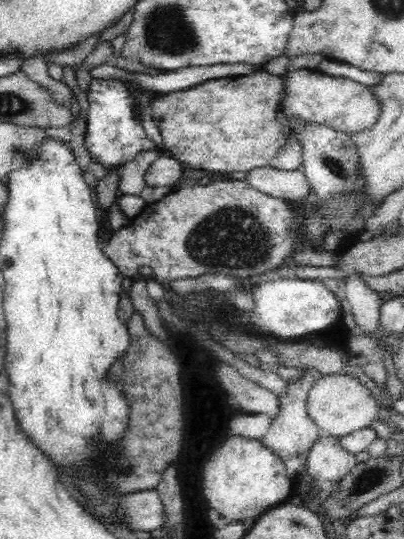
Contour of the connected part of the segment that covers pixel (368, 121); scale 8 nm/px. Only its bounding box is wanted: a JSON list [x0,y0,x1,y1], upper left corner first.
[270,68,382,171]

